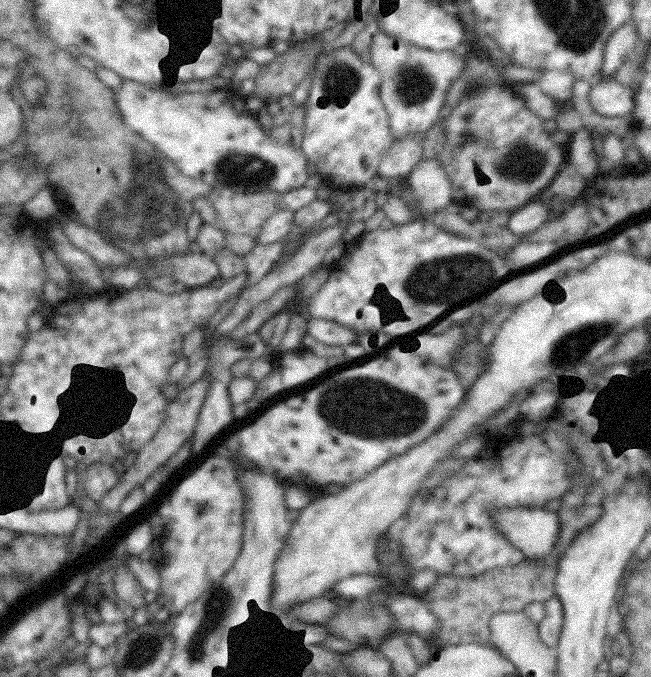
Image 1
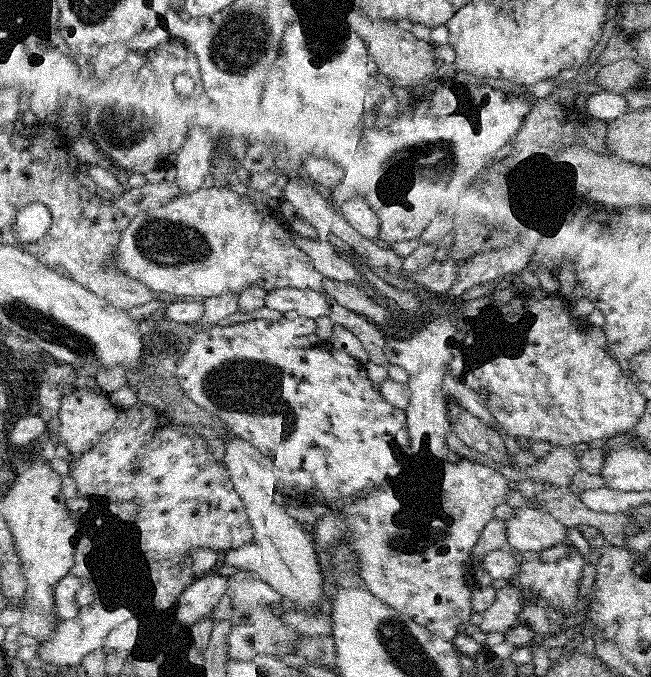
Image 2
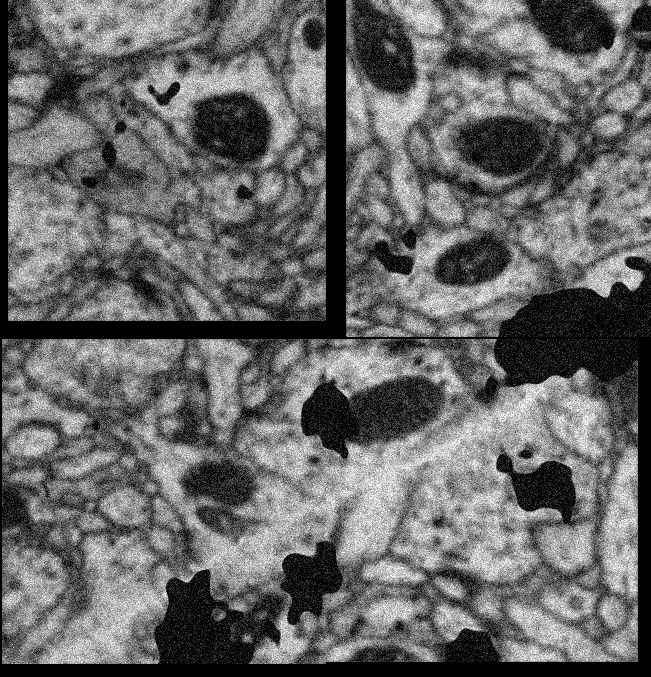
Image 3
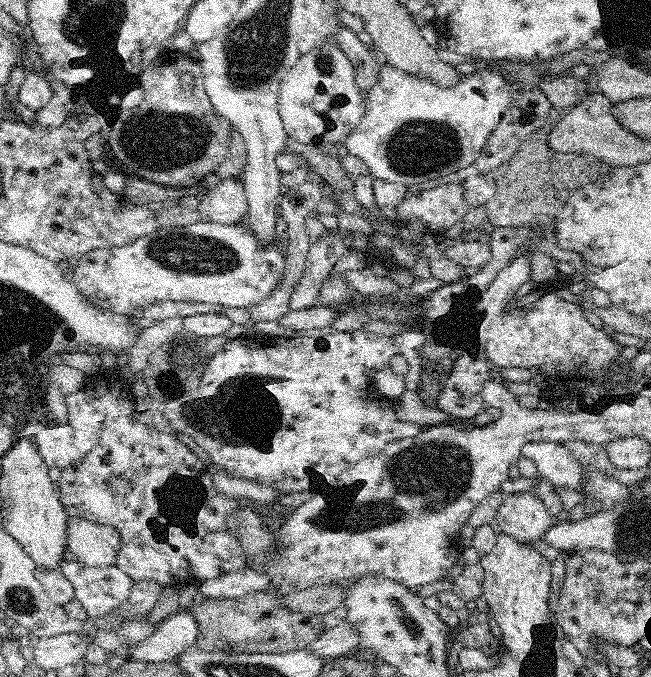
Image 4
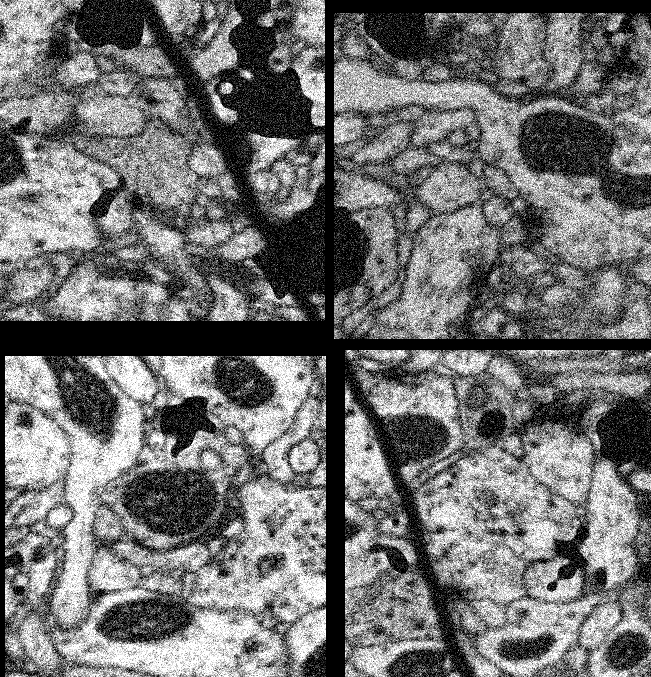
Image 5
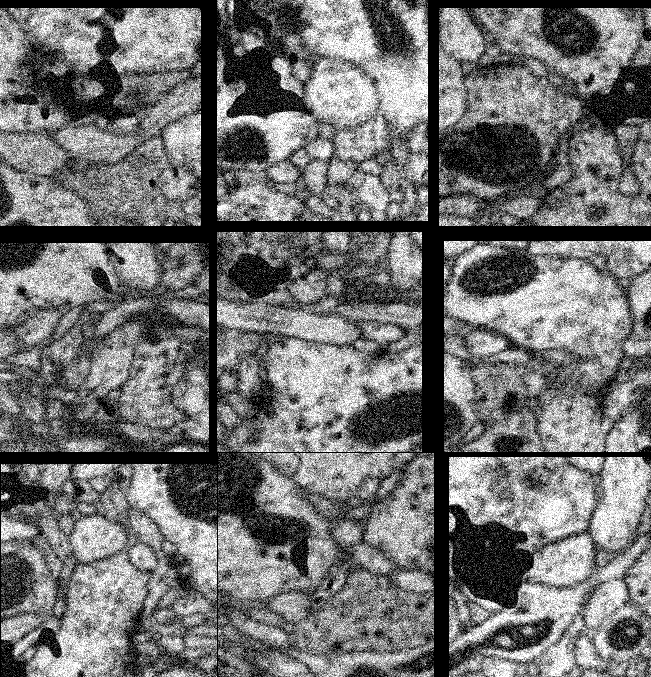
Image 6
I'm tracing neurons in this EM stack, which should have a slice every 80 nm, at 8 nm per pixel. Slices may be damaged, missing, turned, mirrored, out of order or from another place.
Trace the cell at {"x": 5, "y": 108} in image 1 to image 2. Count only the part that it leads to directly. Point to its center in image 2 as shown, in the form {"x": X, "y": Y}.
{"x": 644, "y": 136}

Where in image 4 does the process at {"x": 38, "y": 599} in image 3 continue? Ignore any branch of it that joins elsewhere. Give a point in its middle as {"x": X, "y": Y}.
{"x": 588, "y": 603}

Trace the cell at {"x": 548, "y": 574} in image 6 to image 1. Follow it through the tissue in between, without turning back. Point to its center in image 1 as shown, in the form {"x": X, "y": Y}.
{"x": 537, "y": 532}

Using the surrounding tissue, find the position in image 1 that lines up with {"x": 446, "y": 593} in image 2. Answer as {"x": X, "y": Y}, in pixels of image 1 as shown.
{"x": 178, "y": 562}

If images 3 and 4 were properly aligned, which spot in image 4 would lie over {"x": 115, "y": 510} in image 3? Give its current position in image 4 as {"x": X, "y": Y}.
{"x": 528, "y": 520}

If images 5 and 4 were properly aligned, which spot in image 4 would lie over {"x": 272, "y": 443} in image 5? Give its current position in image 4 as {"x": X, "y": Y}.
{"x": 62, "y": 81}

